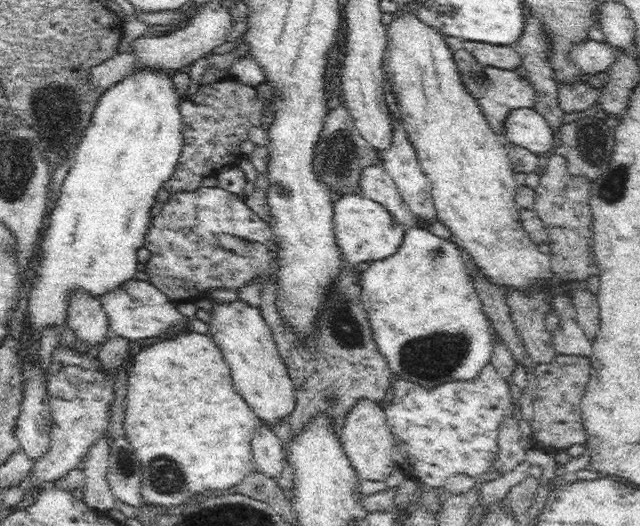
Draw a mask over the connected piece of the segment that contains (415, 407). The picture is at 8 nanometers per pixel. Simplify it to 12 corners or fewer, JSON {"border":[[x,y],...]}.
{"border":[[491,362],[383,403],[395,468],[422,488],[491,471],[517,418]]}

